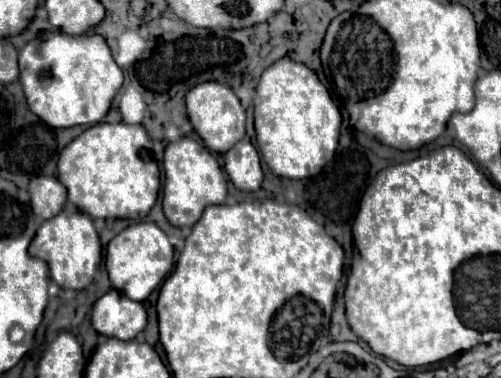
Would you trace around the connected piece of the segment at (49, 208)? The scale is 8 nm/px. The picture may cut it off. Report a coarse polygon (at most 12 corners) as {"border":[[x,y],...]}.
{"border":[[52,175],[30,181],[30,205],[52,219],[66,203],[66,187]]}

